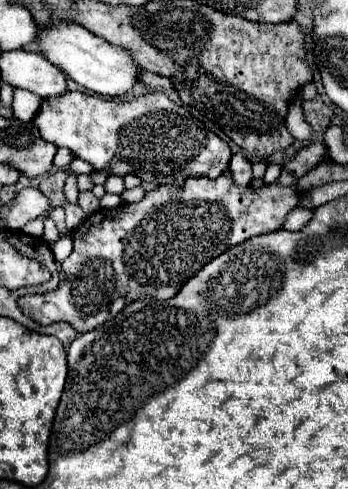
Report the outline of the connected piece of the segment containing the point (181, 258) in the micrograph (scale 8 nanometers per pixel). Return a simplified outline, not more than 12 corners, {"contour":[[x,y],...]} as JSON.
{"contour":[[311,142],[259,192],[225,172],[157,186],[73,232],[69,276],[21,308],[89,332],[117,298],[173,298],[275,232]]}

